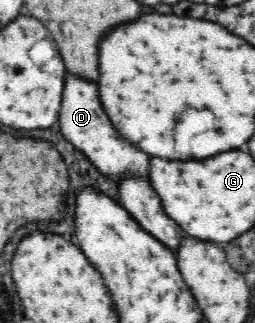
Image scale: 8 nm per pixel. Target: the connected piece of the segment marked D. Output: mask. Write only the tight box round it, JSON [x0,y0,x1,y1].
[59,77,150,182]

